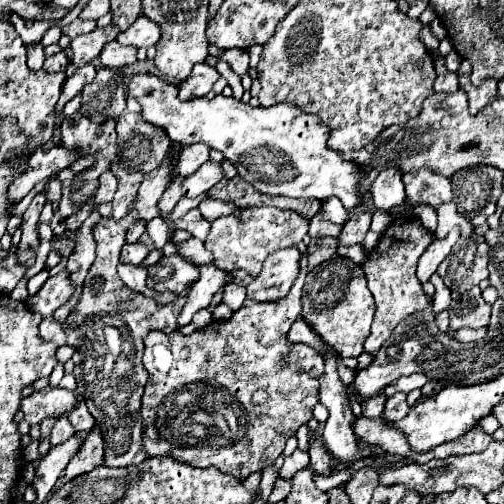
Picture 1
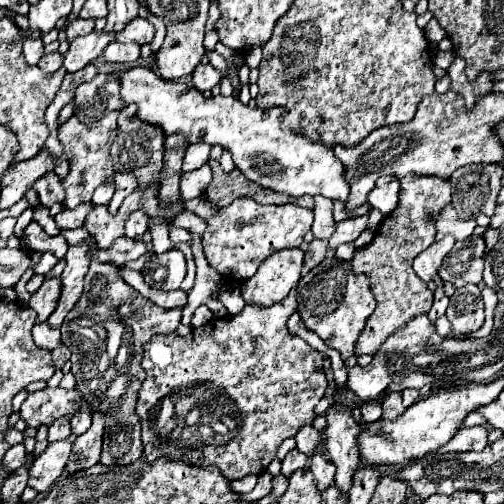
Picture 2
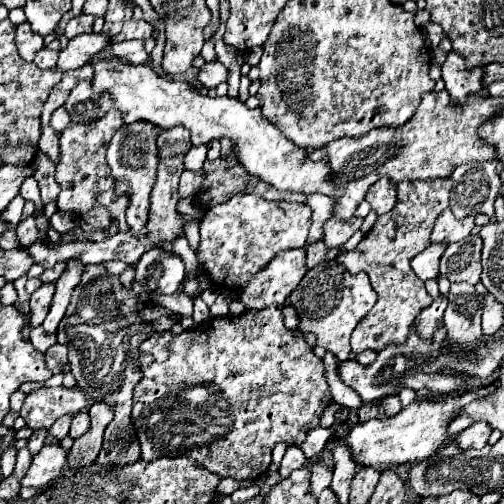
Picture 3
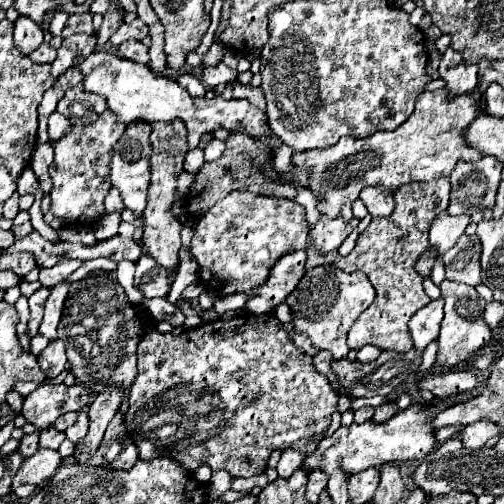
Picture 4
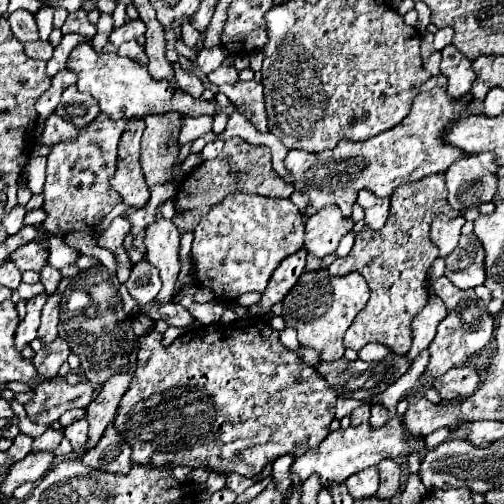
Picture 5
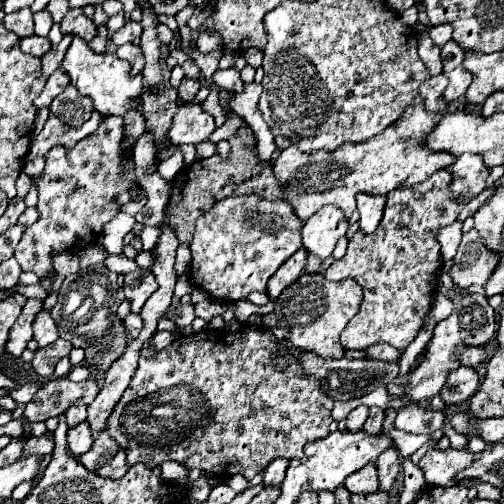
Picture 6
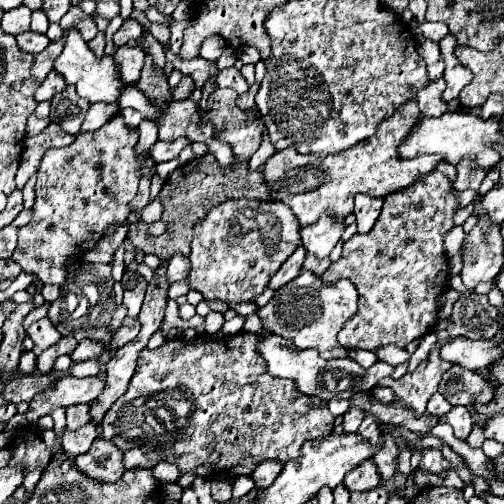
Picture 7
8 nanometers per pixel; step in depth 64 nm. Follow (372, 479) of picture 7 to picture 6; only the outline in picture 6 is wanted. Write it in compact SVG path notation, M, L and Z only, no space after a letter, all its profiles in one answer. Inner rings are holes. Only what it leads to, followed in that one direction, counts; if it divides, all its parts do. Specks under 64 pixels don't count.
M368 464L366 468L354 472L344 480L344 486L352 494L372 494L378 490L378 472L374 464Z

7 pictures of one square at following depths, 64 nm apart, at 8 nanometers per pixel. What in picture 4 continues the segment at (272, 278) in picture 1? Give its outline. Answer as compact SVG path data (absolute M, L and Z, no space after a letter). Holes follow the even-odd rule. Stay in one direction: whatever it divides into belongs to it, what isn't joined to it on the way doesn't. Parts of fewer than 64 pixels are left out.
M306 250L288 252L288 256L282 256L276 262L276 268L272 268L272 276L268 276L268 280L256 288L256 292L248 292L246 310L252 314L264 314L282 304L304 276L304 264Z

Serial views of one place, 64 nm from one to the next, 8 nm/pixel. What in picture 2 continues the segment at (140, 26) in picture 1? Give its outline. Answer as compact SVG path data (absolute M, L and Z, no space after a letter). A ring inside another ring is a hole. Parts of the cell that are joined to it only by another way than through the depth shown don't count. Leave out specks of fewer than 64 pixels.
M136 18L136 20L132 20L122 32L116 34L116 40L118 40L118 42L136 42L136 44L144 46L144 44L150 44L150 42L152 42L154 32L156 32L156 30L154 30L154 26L152 26L148 20Z

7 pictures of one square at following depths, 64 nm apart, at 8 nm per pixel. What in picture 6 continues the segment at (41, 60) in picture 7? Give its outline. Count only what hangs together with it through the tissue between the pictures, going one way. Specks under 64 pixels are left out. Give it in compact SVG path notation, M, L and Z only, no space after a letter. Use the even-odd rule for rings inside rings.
M66 34L66 36L62 38L62 42L60 42L58 46L52 46L52 50L42 58L42 76L44 76L44 78L52 76L52 72L56 72L56 70L60 68L60 64L62 64L62 60L64 60L64 54L66 54L70 42L72 42L72 36Z

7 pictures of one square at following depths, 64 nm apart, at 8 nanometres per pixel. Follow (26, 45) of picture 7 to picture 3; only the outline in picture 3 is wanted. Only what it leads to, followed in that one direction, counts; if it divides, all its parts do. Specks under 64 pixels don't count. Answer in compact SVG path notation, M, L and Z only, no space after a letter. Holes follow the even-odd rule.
M42 48L36 58L34 58L34 64L38 64L42 70L50 70L56 66L56 60L58 60L58 52L54 50L48 50L48 48Z

